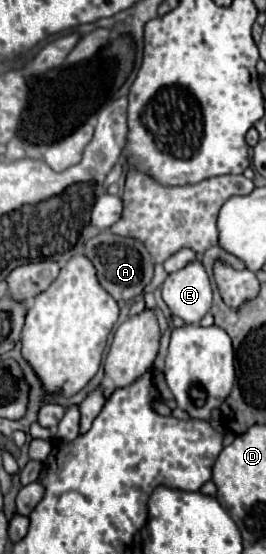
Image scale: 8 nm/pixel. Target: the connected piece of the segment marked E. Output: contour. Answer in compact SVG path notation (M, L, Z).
M190 261L180 271L170 273L162 283L162 299L172 315L186 323L200 323L212 305L212 287L202 263Z

